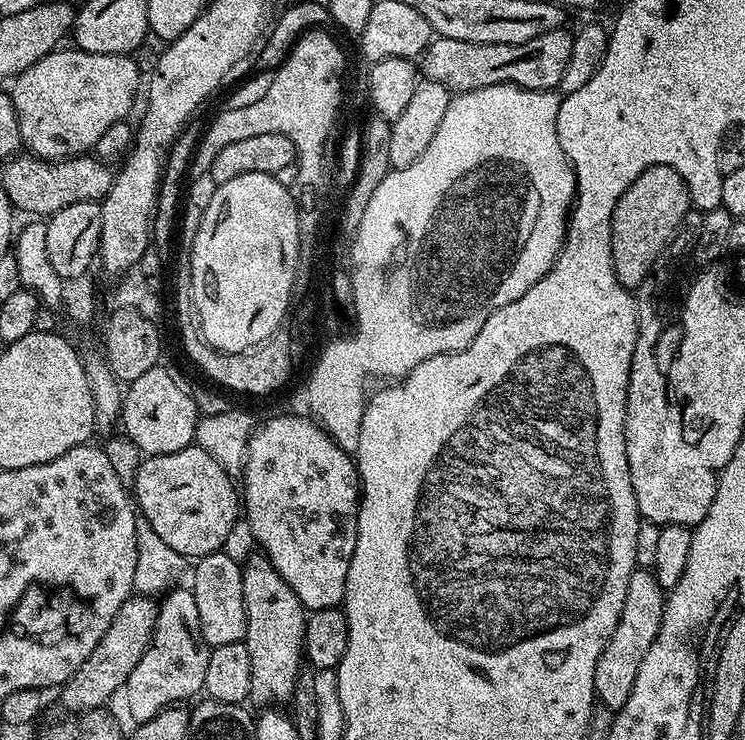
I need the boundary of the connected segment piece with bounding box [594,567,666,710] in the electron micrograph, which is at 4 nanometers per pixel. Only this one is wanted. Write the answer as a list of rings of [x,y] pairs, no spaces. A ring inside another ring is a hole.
[[[637,567],[630,574],[630,582],[626,586],[626,602],[622,602],[618,626],[614,626],[614,634],[602,650],[598,666],[594,666],[596,698],[601,705],[604,703],[611,710],[618,710],[626,702],[626,698],[630,698],[634,678],[638,678],[638,666],[642,666],[642,658],[646,658],[646,650],[650,650],[662,626],[665,599],[666,590],[658,582],[655,572]]]

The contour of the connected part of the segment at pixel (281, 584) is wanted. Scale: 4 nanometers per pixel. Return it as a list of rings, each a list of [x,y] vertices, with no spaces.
[[[259,550],[253,552],[253,556],[248,561],[245,559],[242,564],[244,569],[242,594],[246,602],[246,634],[242,642],[250,650],[250,682],[252,683],[250,700],[251,703],[264,704],[260,706],[284,706],[291,701],[296,679],[302,670],[306,609],[294,594],[294,590],[286,586],[282,574],[274,570],[270,558]]]

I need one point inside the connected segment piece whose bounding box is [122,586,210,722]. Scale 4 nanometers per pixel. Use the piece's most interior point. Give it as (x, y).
(173, 667)

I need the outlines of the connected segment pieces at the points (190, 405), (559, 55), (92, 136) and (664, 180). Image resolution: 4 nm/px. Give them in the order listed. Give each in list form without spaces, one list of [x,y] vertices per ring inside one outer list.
[[[157,366],[146,370],[142,378],[134,378],[122,396],[123,435],[148,456],[174,454],[189,447],[196,438],[198,411],[192,396],[164,369]]]
[[[564,28],[552,33],[540,34],[536,38],[522,42],[521,45],[478,45],[474,42],[458,41],[453,38],[439,37],[433,39],[419,61],[418,68],[423,79],[442,82],[453,93],[469,92],[475,88],[485,88],[495,84],[516,84],[519,88],[529,88],[539,92],[559,89],[566,64],[570,61],[573,33]]]
[[[64,46],[46,54],[34,66],[30,66],[15,77],[10,88],[14,110],[18,110],[18,130],[20,143],[33,156],[42,160],[62,160],[69,156],[88,154],[93,151],[110,126],[119,120],[128,120],[128,111],[136,100],[136,91],[141,91],[141,70],[131,55],[94,54],[83,52],[75,46]]]
[[[656,164],[638,174],[634,182],[630,182],[626,194],[616,200],[610,238],[614,274],[618,274],[618,282],[623,288],[639,288],[665,246],[677,235],[680,230],[678,228],[690,209],[688,187],[672,167]]]

